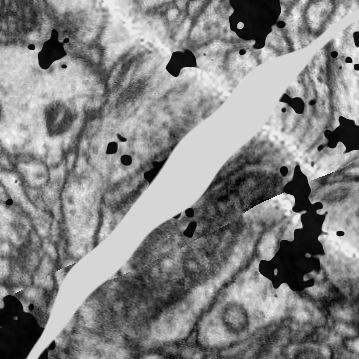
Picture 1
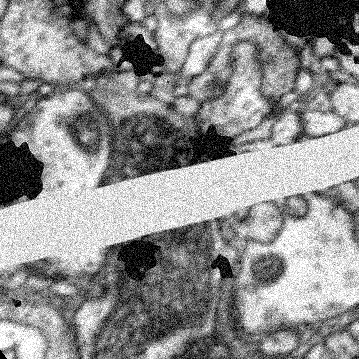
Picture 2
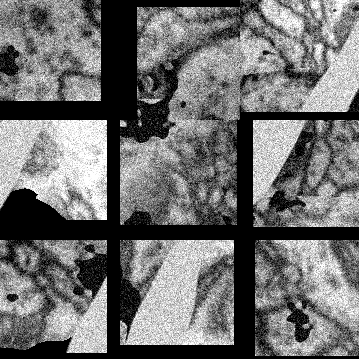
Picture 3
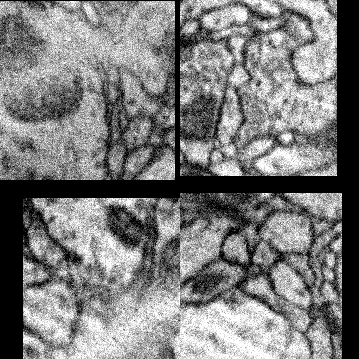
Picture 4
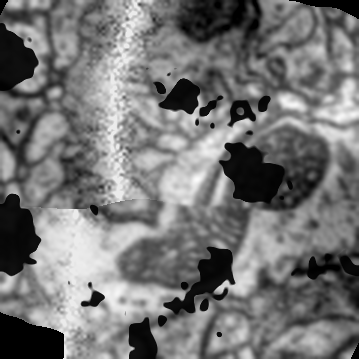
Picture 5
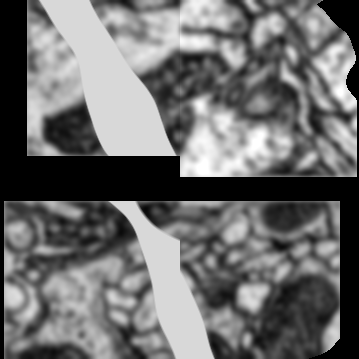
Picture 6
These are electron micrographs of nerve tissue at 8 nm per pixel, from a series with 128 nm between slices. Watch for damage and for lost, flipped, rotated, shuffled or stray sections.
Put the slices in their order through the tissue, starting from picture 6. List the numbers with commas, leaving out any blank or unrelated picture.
6, 5, 3, 4, 2, 1

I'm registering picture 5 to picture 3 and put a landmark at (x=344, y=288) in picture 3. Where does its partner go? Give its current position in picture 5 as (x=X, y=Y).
(x=148, y=294)

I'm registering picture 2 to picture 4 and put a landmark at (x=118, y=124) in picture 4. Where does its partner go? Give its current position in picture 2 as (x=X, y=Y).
(x=20, y=98)

